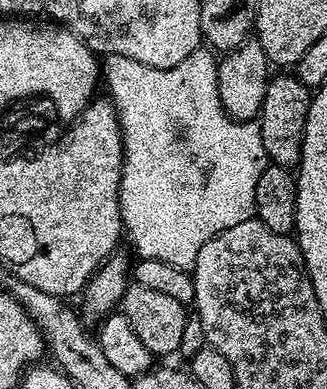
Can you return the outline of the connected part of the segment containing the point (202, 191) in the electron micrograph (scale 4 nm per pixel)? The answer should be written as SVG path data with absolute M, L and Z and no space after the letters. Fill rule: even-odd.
M199 47L174 69L152 69L127 59L127 55L106 53L99 65L104 88L109 88L108 96L117 99L121 93L125 100L119 105L119 117L123 142L121 219L127 241L129 237L138 258L159 259L183 270L192 267L203 243L216 233L254 216L256 183L267 166L260 124L256 120L231 119L219 103L217 61L212 55L208 48ZM169 93L173 96L170 113Z

